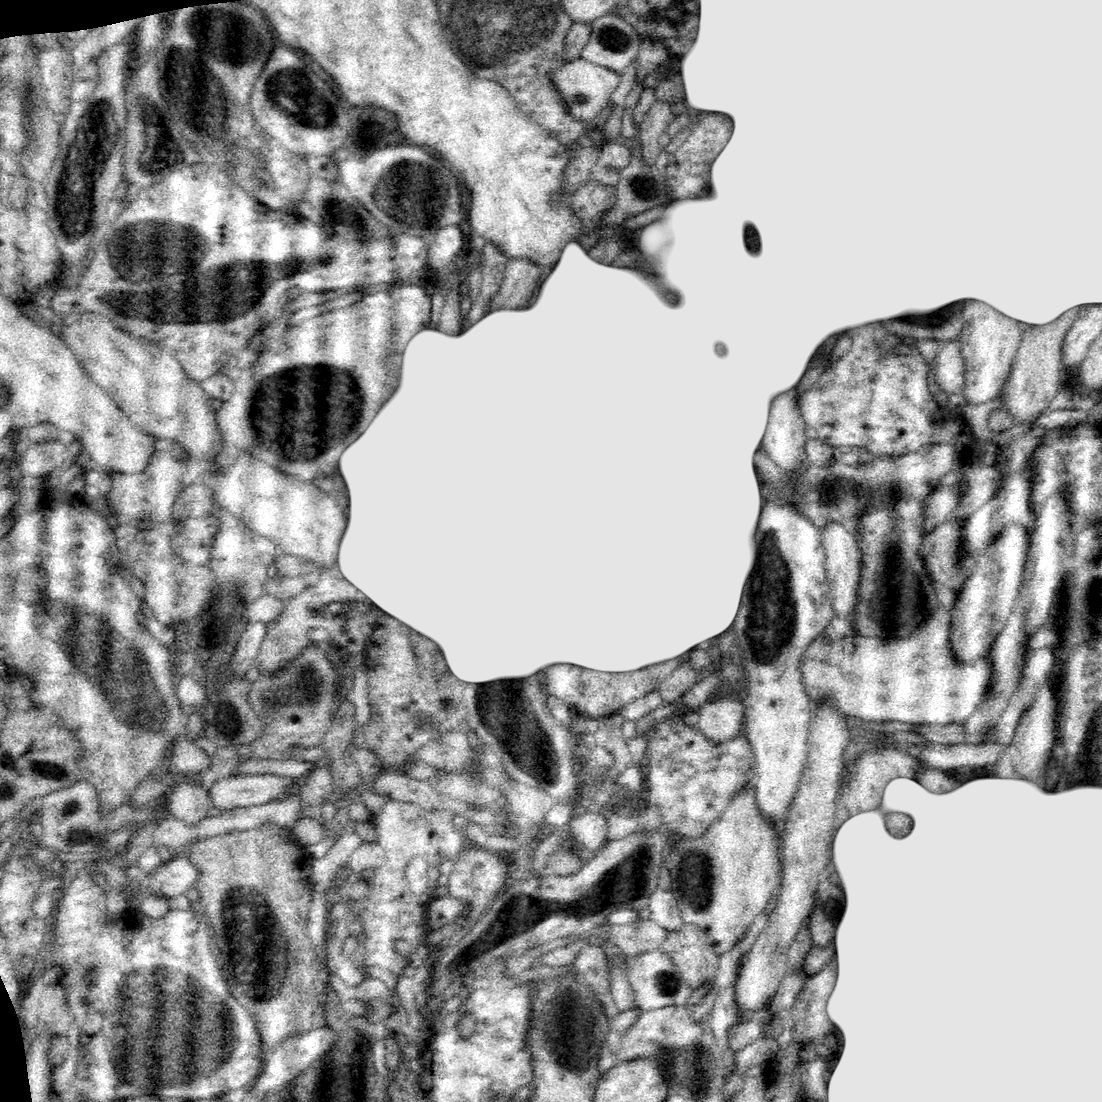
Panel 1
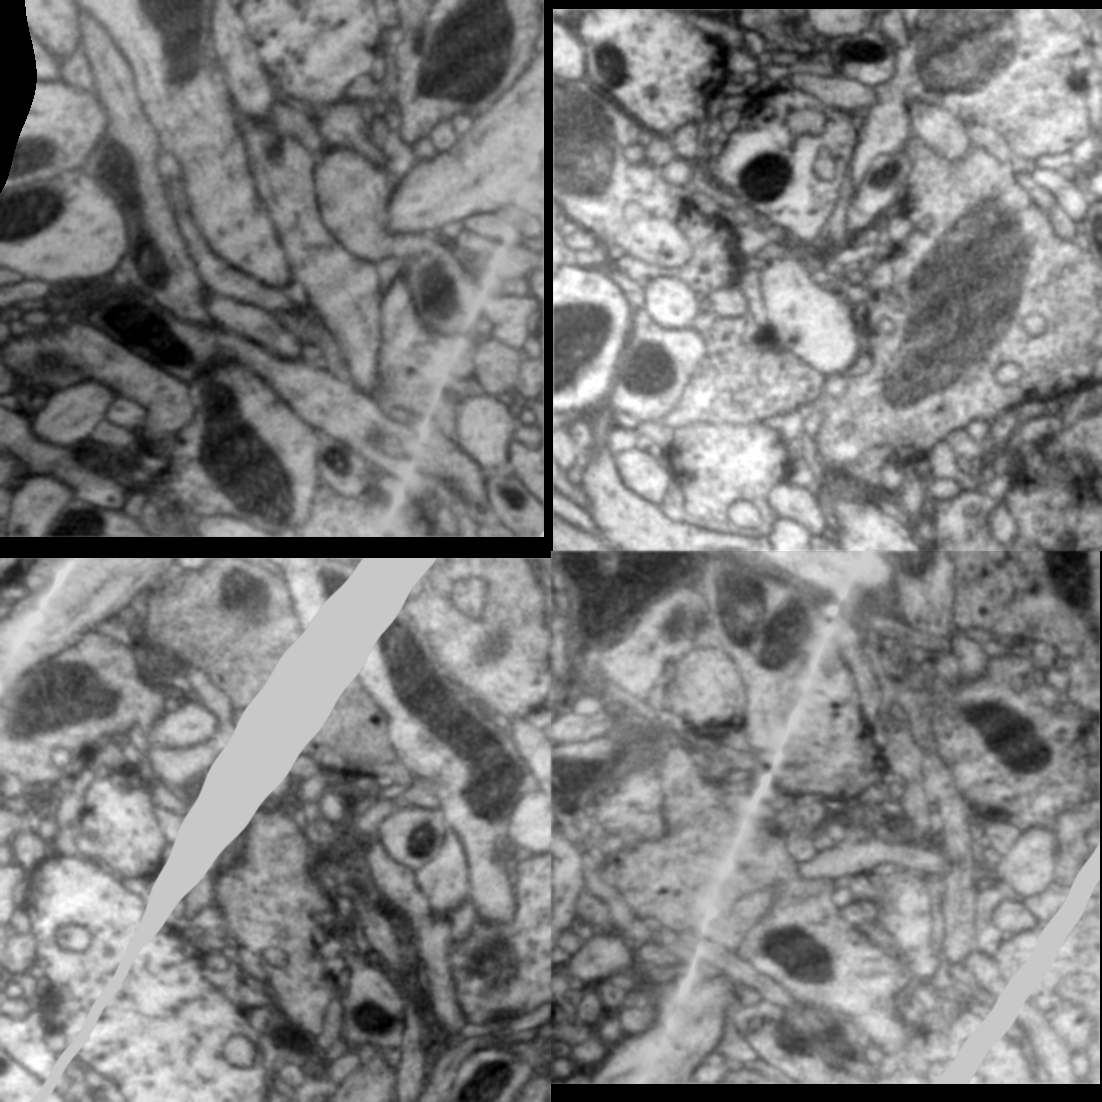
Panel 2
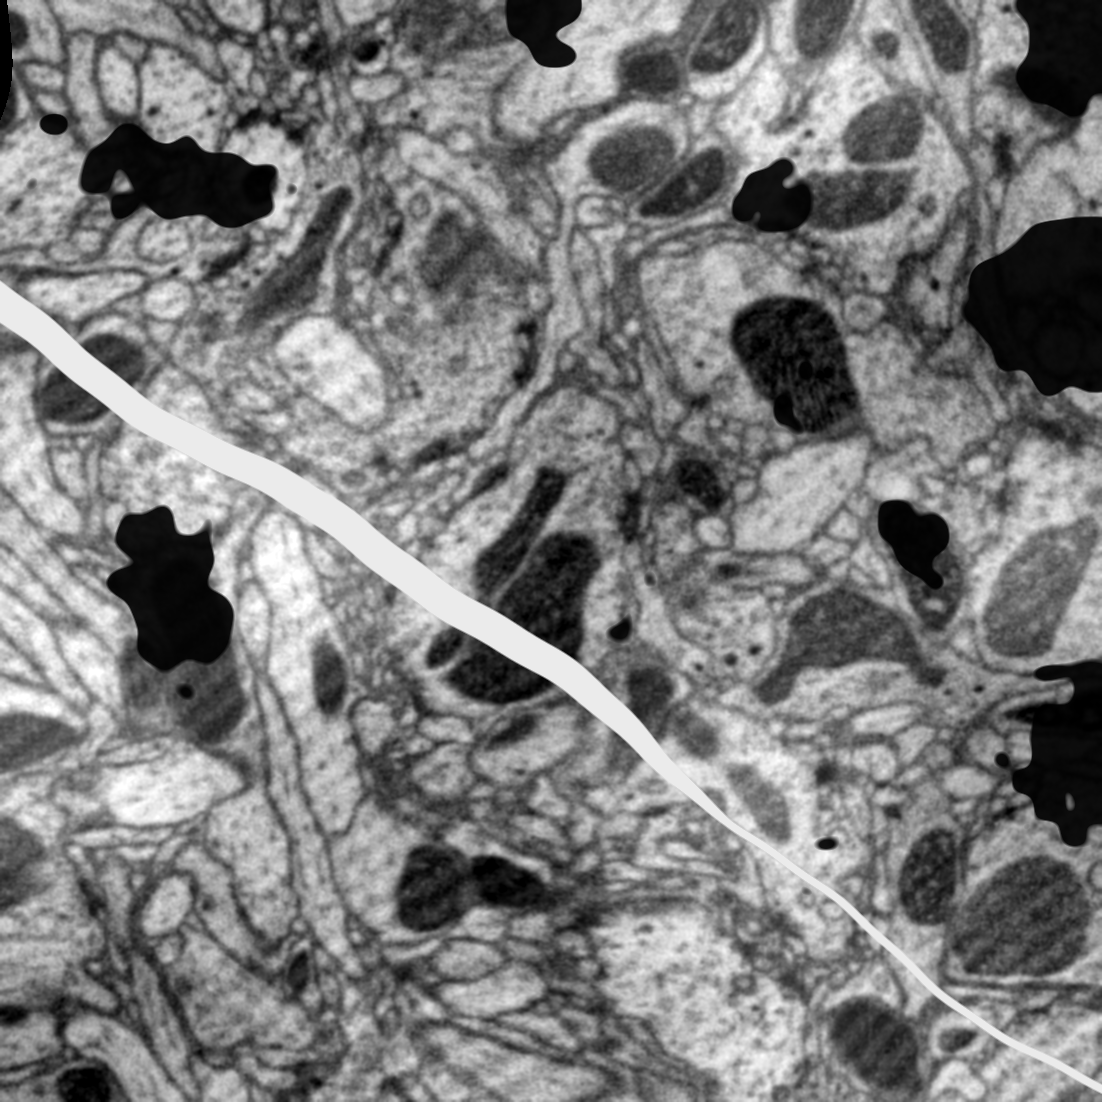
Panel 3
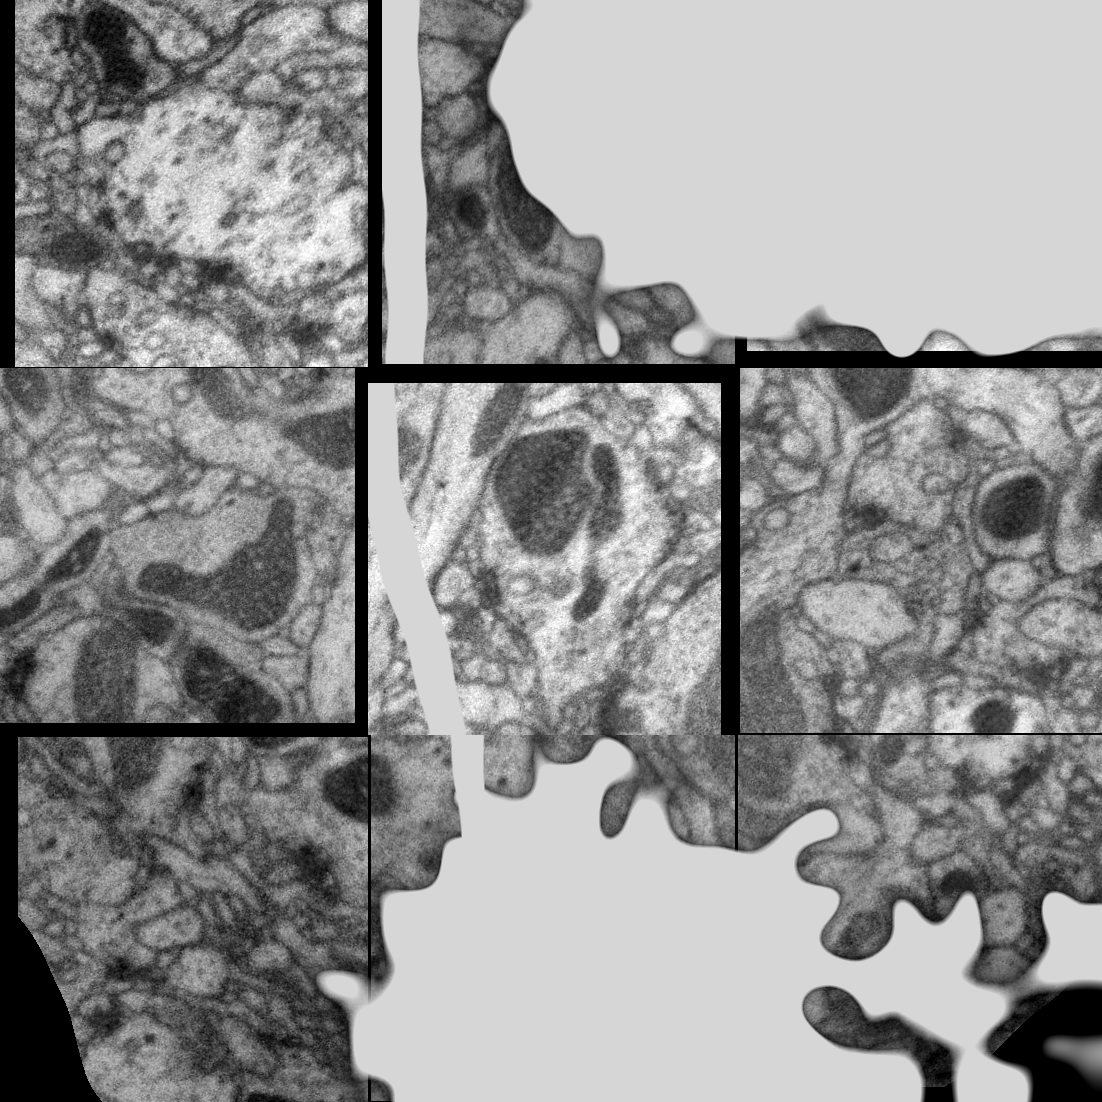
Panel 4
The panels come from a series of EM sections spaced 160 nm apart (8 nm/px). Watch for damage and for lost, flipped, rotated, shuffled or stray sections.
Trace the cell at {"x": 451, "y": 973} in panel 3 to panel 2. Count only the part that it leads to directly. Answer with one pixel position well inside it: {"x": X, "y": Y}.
{"x": 498, "y": 367}

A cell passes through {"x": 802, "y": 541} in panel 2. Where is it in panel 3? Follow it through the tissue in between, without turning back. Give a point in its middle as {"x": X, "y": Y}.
{"x": 254, "y": 620}

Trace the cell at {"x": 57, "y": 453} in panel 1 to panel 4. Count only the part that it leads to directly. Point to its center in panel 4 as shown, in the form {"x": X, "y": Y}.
{"x": 200, "y": 972}

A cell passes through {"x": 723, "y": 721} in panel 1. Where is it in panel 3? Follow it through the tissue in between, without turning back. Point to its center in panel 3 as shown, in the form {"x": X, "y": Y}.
{"x": 374, "y": 721}

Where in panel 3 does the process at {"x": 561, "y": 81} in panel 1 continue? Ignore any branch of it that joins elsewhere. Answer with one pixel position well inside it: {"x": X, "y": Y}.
{"x": 372, "y": 90}

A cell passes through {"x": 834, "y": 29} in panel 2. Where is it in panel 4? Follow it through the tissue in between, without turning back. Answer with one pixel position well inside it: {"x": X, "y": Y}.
{"x": 1001, "y": 918}

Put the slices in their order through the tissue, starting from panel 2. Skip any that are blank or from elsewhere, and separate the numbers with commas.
2, 4, 3, 1

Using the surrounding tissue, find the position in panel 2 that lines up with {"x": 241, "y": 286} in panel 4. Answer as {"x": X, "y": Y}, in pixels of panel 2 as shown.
{"x": 180, "y": 925}

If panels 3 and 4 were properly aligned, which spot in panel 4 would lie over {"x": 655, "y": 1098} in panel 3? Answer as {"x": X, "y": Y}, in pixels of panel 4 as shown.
{"x": 243, "y": 74}

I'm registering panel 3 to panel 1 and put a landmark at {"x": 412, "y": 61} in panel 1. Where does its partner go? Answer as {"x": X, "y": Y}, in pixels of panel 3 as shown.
{"x": 602, "y": 23}

